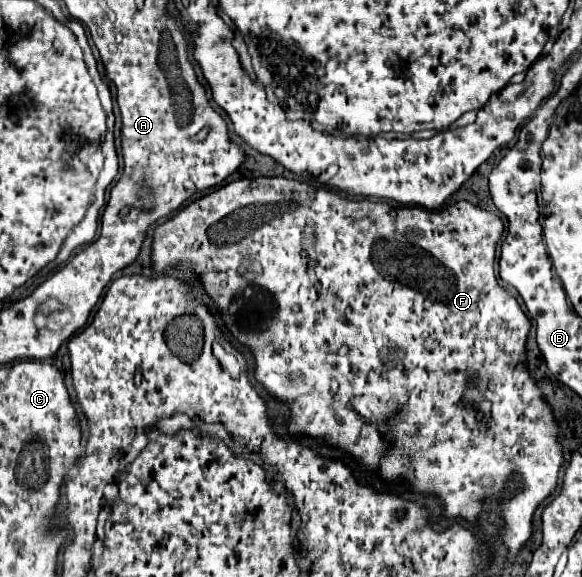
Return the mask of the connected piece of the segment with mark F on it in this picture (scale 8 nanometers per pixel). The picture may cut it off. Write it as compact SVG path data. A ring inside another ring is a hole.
M284 176L257 177L253 180L233 180L219 190L205 194L193 202L189 202L181 212L177 212L167 222L159 224L153 234L153 266L157 272L163 272L167 266L183 266L199 274L205 292L217 302L221 310L221 318L225 328L245 346L251 348L255 356L255 378L267 388L269 394L285 400L291 408L289 430L293 434L309 434L317 440L325 438L329 444L339 446L351 452L367 470L377 470L387 482L409 482L417 492L431 492L439 496L447 506L447 516L475 520L481 504L487 496L499 494L503 490L505 480L511 472L519 472L523 476L523 488L513 498L503 502L503 520L505 530L501 534L505 546L509 548L509 556L515 556L521 546L531 536L531 518L535 508L555 490L559 466L563 462L561 446L557 444L557 422L551 412L477 412L469 404L465 404L465 394L469 394L469 382L475 382L477 388L483 388L485 400L491 402L491 410L551 410L549 404L541 398L541 390L535 386L533 378L527 372L525 358L525 340L531 328L529 318L517 304L515 296L503 288L495 278L495 246L503 236L505 224L503 220L485 208L479 208L467 200L459 200L447 204L437 210L423 210L419 206L391 206L383 200L373 202L369 198L347 198L335 190L319 190L307 186L303 182ZM311 234L313 248L317 252L315 278L309 276L307 250L303 246L305 236ZM479 430L485 432L479 436Z

